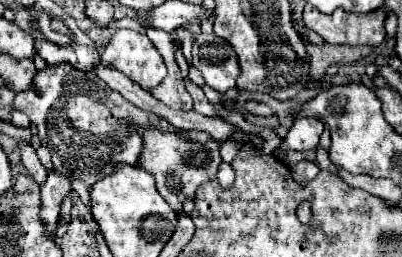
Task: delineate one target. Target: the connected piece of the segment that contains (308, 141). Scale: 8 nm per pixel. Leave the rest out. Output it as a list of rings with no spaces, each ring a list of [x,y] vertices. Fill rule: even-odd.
[[[297,117],[287,137],[283,139],[283,147],[293,151],[313,151],[319,145],[319,137],[323,133],[323,123],[315,117]]]

